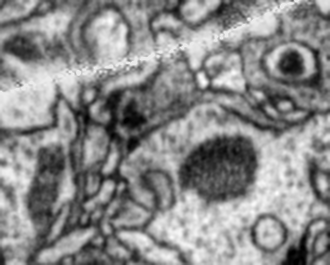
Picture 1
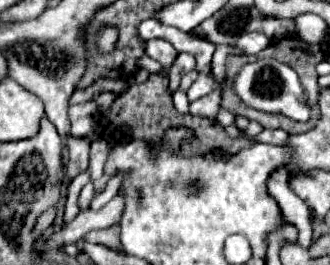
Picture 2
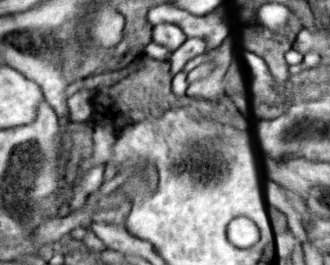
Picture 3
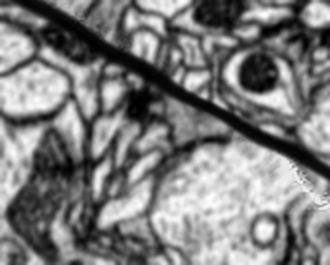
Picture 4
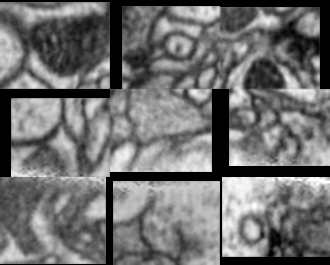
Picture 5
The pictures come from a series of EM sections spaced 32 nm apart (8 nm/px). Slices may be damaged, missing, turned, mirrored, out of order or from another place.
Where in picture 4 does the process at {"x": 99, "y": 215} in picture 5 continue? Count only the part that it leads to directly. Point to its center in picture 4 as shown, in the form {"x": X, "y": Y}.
{"x": 124, "y": 208}

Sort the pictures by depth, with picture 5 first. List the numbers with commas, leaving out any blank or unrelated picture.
5, 4, 2, 3, 1

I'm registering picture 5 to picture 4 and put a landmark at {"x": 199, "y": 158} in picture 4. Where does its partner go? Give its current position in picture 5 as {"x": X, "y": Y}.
{"x": 165, "y": 157}

